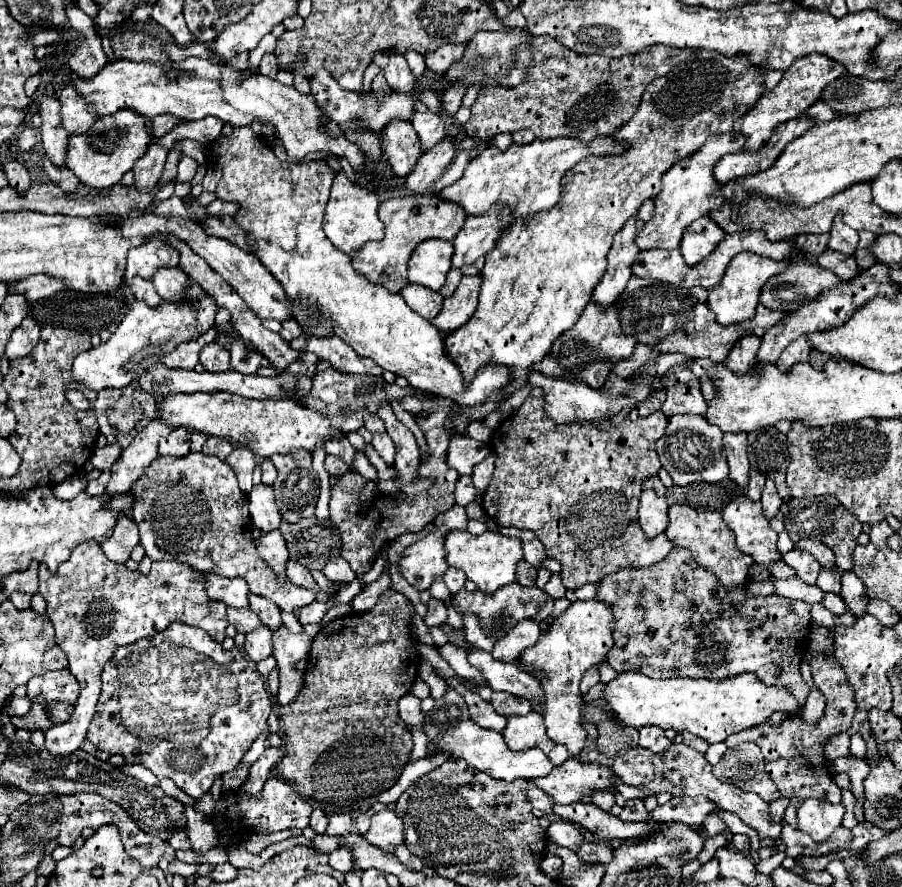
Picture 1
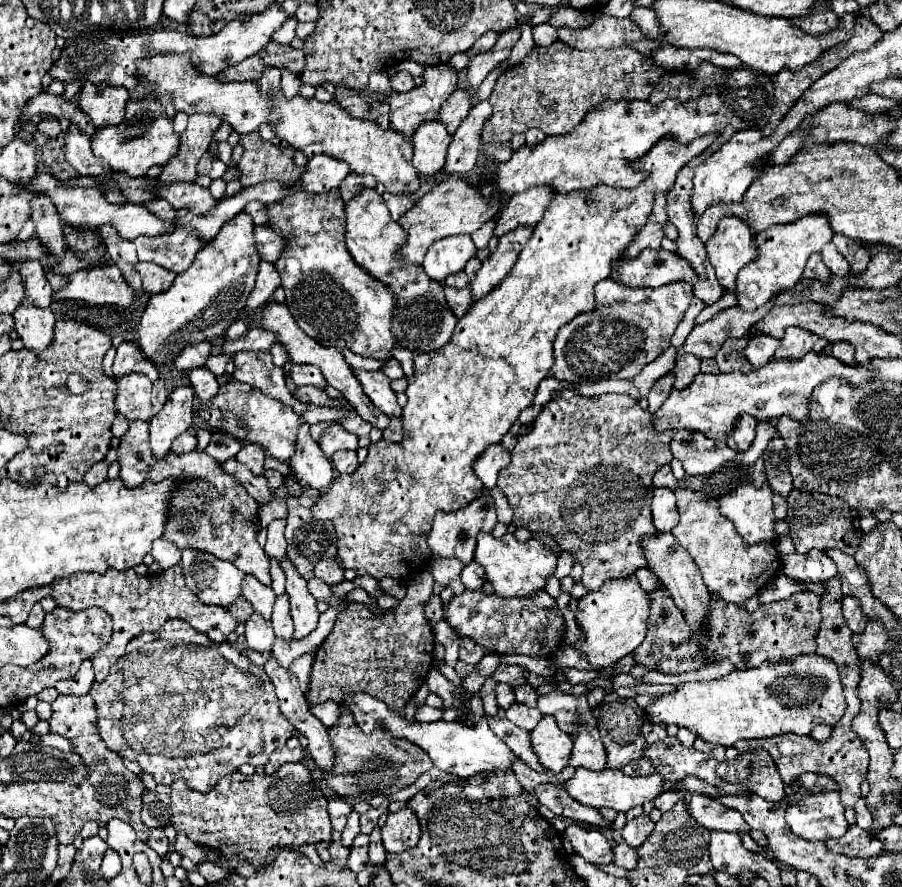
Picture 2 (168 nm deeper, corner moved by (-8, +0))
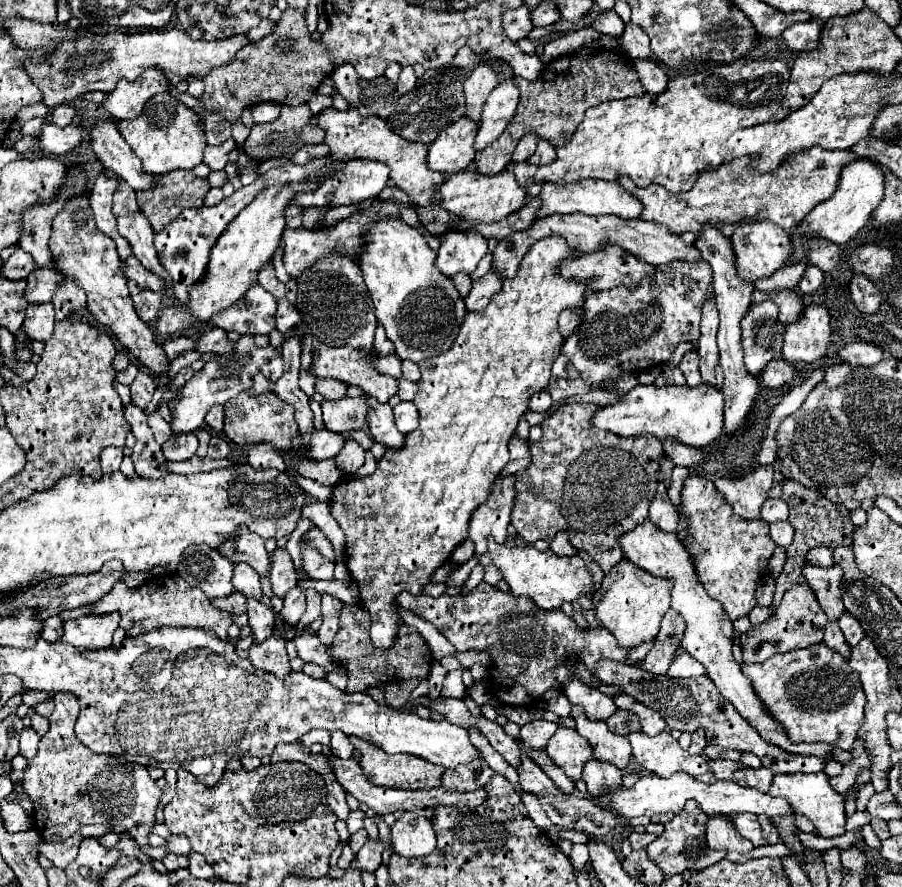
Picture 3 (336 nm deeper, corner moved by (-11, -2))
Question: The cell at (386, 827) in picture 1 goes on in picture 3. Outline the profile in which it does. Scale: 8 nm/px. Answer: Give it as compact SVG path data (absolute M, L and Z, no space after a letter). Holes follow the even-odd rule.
M419 817L411 823L397 819L391 827L391 837L393 851L401 857L423 857L429 855L437 845L431 821L425 817Z

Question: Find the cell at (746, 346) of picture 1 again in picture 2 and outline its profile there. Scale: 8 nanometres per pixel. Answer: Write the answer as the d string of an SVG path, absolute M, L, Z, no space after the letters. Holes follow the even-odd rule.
M752 333L748 339L748 345L744 347L744 357L752 365L762 367L774 357L774 351L778 349L778 345L780 345L780 339L774 339L766 333Z

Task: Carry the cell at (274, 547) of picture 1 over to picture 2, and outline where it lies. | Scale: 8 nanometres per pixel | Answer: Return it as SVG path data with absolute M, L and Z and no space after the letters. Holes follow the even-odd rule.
M286 559L280 565L286 573L286 593L290 595L292 619L294 619L294 639L304 639L318 625L316 599L306 587L306 581L300 577L296 567Z

